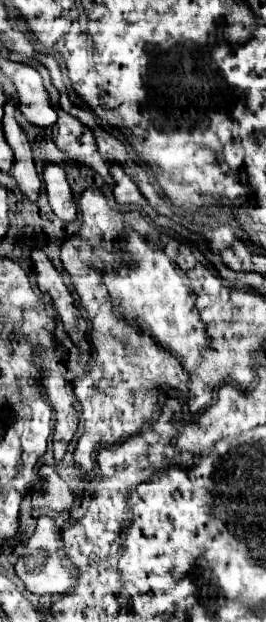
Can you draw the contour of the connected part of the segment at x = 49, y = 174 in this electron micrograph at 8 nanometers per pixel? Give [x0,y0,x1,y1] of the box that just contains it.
[42,163,76,221]

